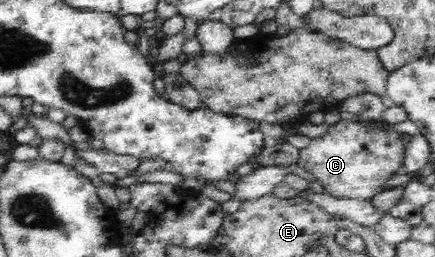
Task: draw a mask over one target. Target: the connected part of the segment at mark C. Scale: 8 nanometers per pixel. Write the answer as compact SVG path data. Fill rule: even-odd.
M340 120L330 127L324 128L323 134L319 137L312 138L308 147L299 148L299 157L297 165L304 170L309 171L318 179L319 183L328 191L332 197L338 199L359 199L371 200L374 195L380 193L380 187L394 175L398 169L403 168L403 159L408 147L408 141L402 139L403 133L384 129L380 127L368 127L360 121Z

